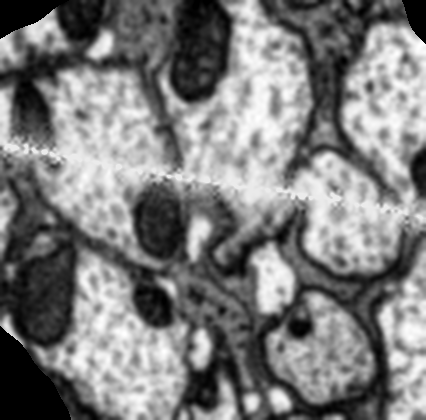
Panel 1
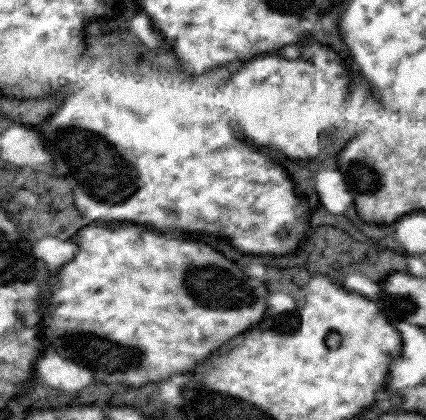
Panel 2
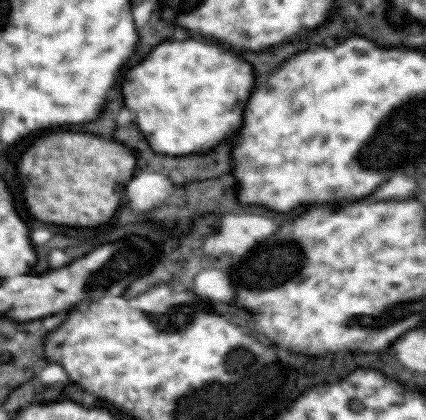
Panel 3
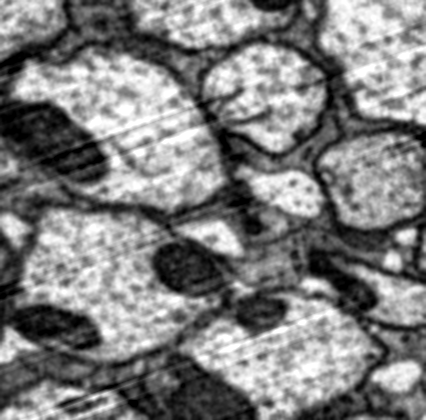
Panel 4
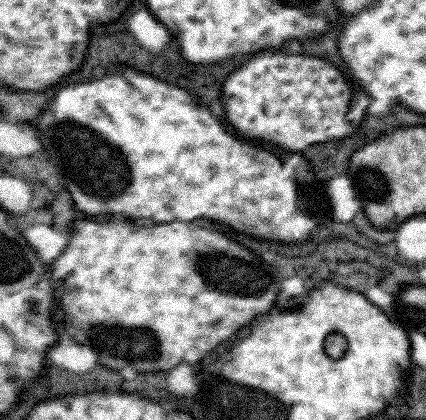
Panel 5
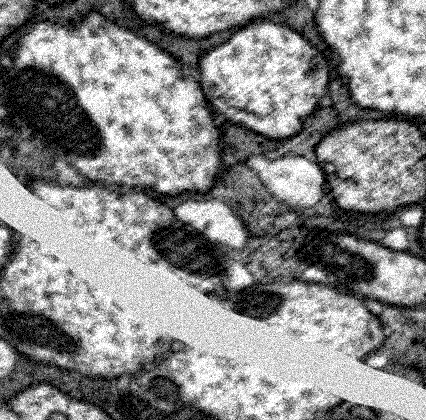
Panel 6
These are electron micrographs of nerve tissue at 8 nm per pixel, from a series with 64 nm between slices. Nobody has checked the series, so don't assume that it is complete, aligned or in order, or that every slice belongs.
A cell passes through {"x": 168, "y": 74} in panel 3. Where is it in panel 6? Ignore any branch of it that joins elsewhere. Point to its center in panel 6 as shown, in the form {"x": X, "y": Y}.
{"x": 269, "y": 76}

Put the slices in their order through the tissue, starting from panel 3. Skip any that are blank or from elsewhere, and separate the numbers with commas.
3, 6, 4, 1, 2, 5

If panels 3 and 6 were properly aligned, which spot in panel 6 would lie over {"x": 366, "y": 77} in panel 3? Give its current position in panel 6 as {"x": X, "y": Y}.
{"x": 84, "y": 50}

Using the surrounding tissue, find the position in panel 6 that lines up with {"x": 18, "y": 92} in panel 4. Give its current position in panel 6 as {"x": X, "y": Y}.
{"x": 33, "y": 62}

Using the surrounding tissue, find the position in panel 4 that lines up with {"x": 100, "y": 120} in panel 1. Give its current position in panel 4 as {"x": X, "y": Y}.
{"x": 88, "y": 266}

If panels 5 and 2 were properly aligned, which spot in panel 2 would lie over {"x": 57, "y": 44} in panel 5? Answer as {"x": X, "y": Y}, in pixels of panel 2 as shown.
{"x": 60, "y": 53}

